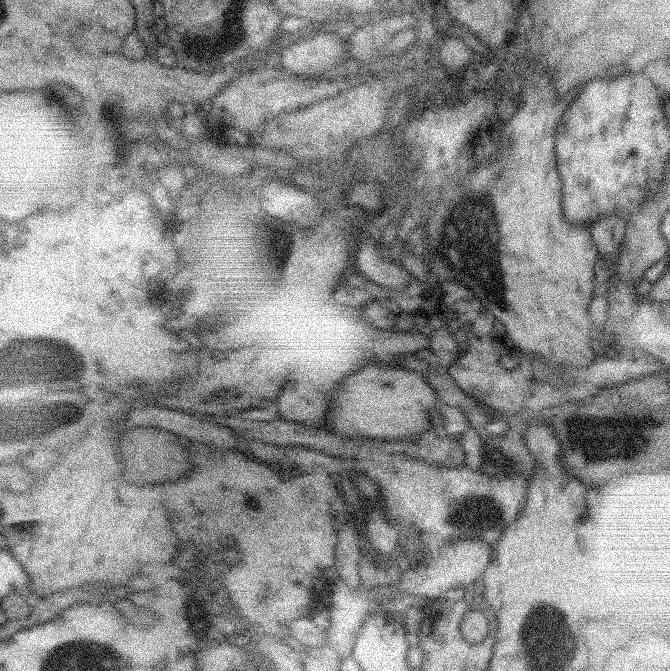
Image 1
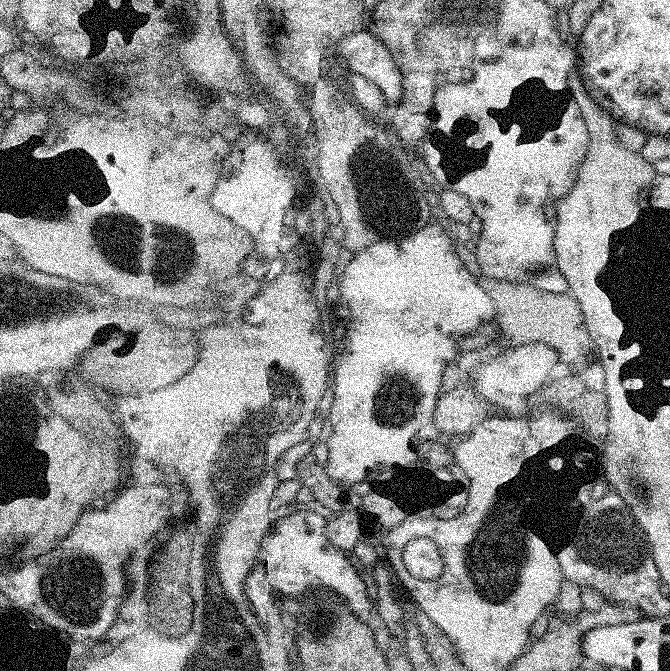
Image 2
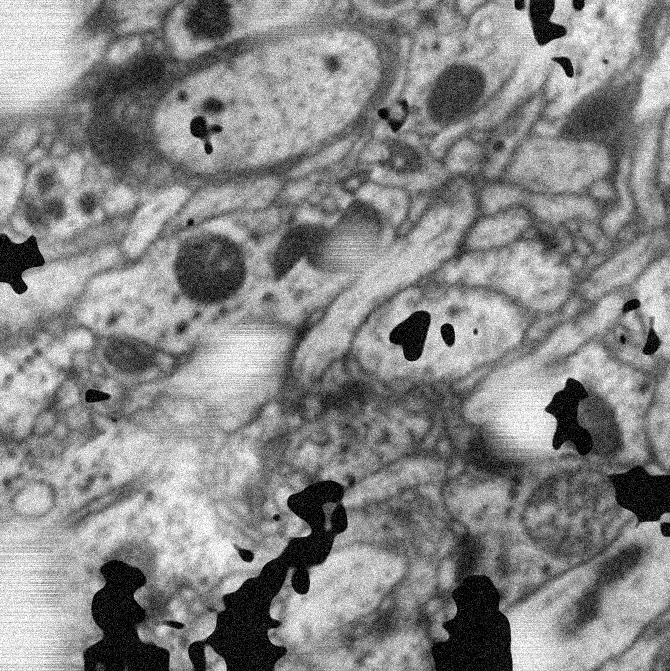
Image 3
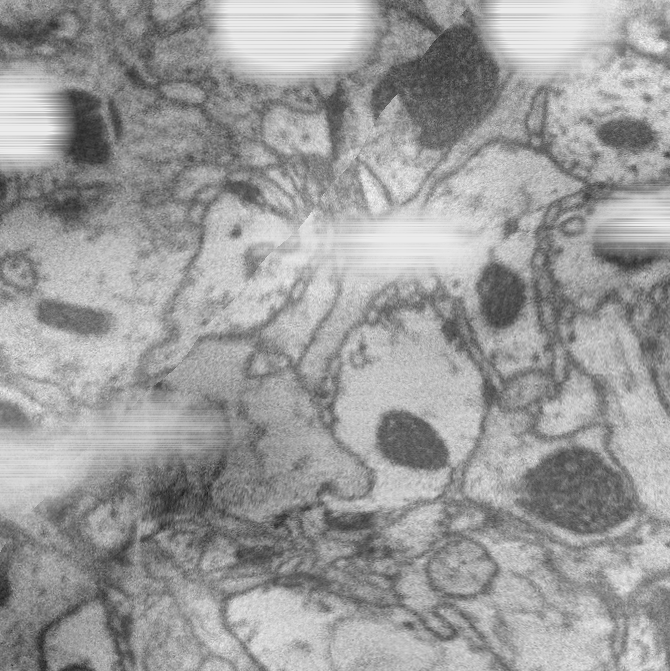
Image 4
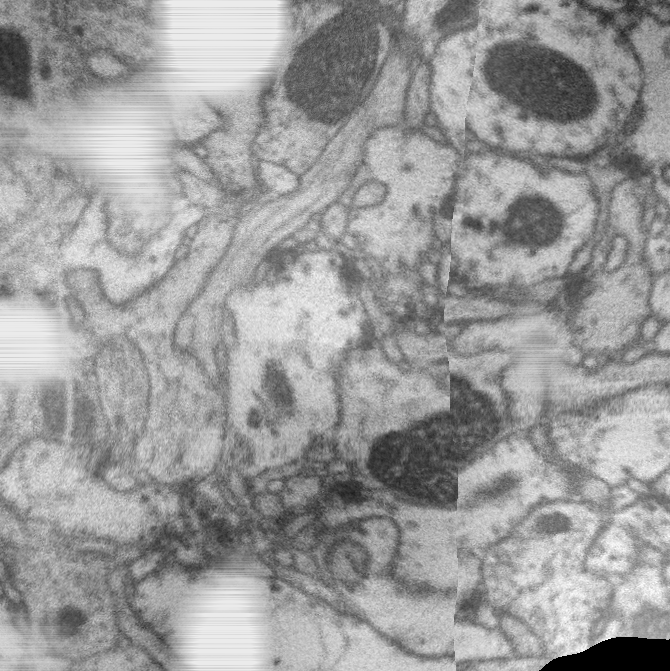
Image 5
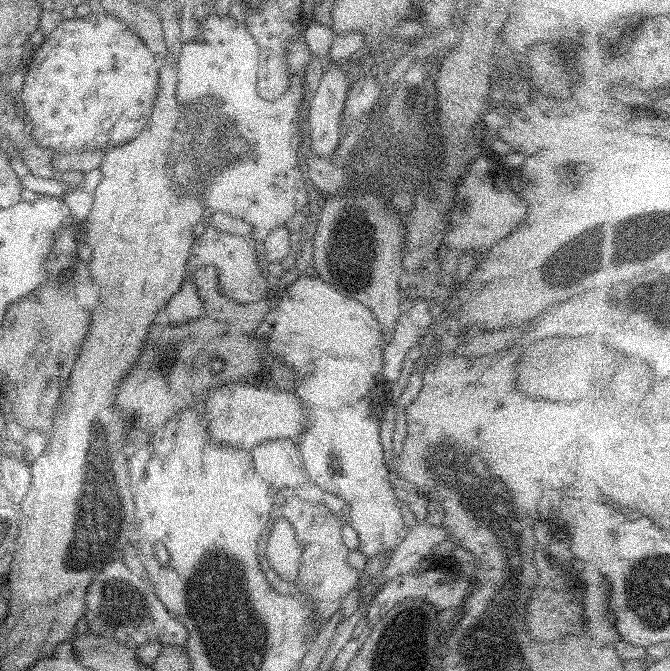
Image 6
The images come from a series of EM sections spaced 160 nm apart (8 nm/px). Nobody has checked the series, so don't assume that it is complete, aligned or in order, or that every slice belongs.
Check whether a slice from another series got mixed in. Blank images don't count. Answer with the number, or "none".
3

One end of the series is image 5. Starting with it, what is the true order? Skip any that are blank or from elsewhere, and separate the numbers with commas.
5, 4, 2, 6, 1

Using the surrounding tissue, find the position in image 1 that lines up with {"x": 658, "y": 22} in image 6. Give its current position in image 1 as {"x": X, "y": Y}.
{"x": 35, "y": 100}

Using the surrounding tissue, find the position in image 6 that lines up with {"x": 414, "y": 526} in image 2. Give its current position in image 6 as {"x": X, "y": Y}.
{"x": 311, "y": 592}

